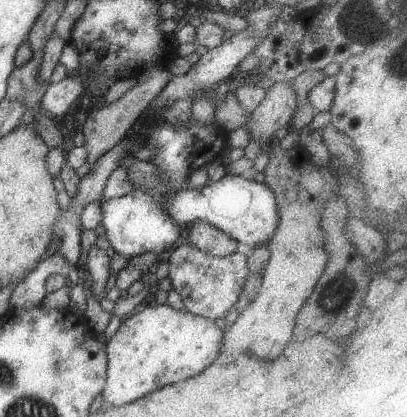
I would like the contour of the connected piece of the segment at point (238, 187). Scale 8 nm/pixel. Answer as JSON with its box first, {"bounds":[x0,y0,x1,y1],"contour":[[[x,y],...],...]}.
{"bounds":[167,175,279,249],"contour":[[[224,175],[217,181],[207,182],[203,188],[184,189],[167,200],[167,215],[178,226],[188,222],[207,222],[235,238],[243,249],[261,247],[273,237],[279,223],[278,205],[274,193],[249,175]]]}

